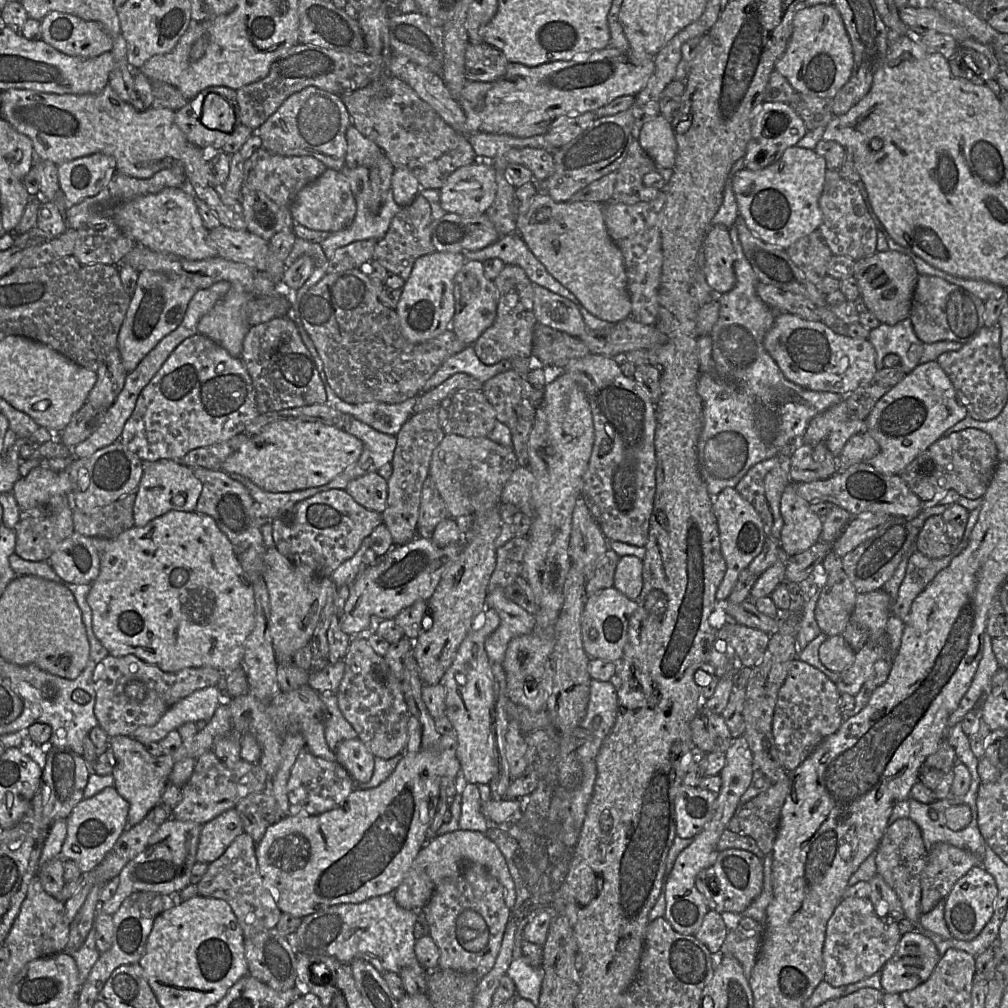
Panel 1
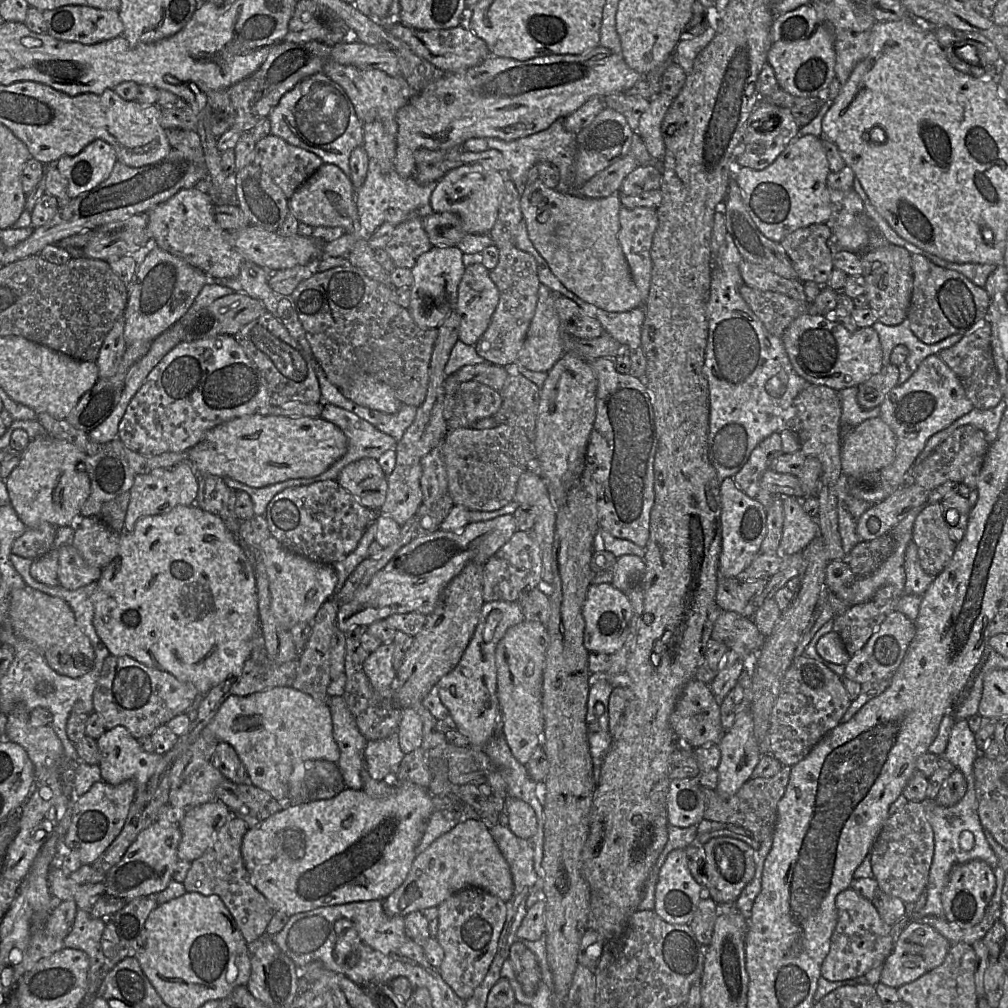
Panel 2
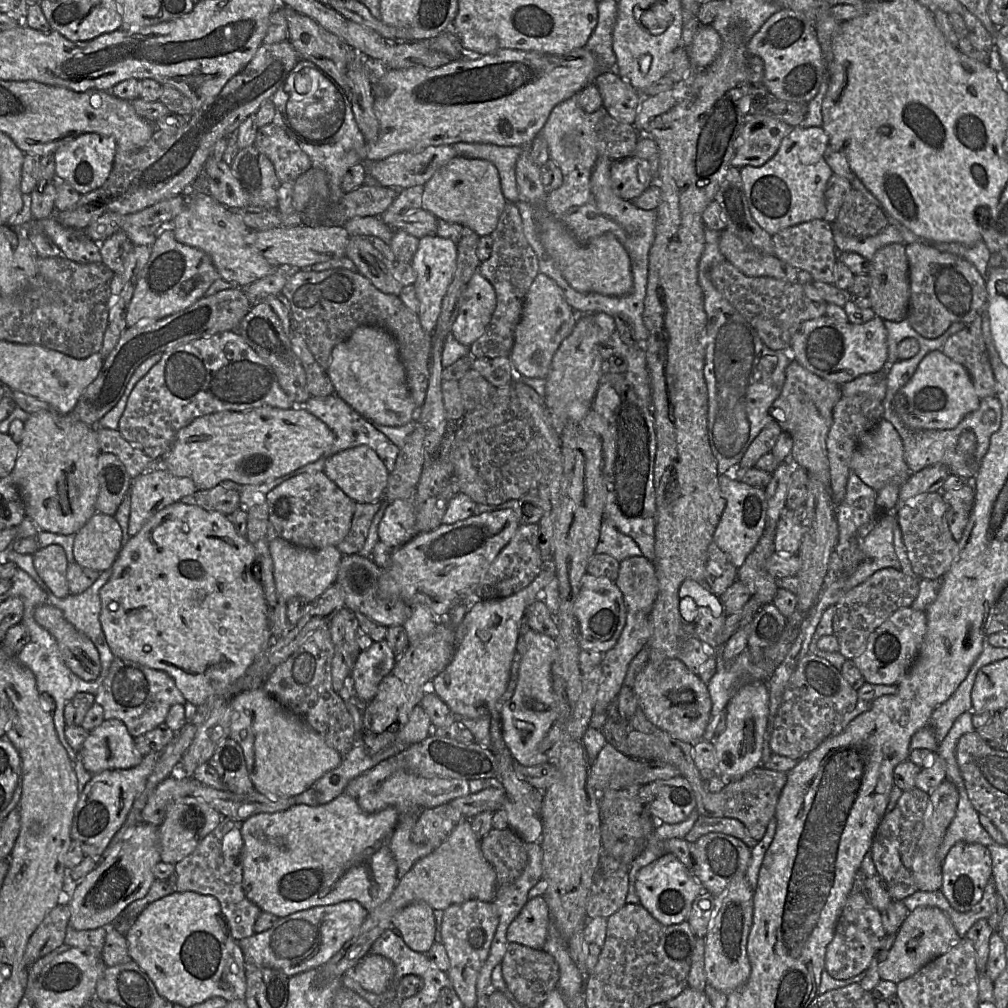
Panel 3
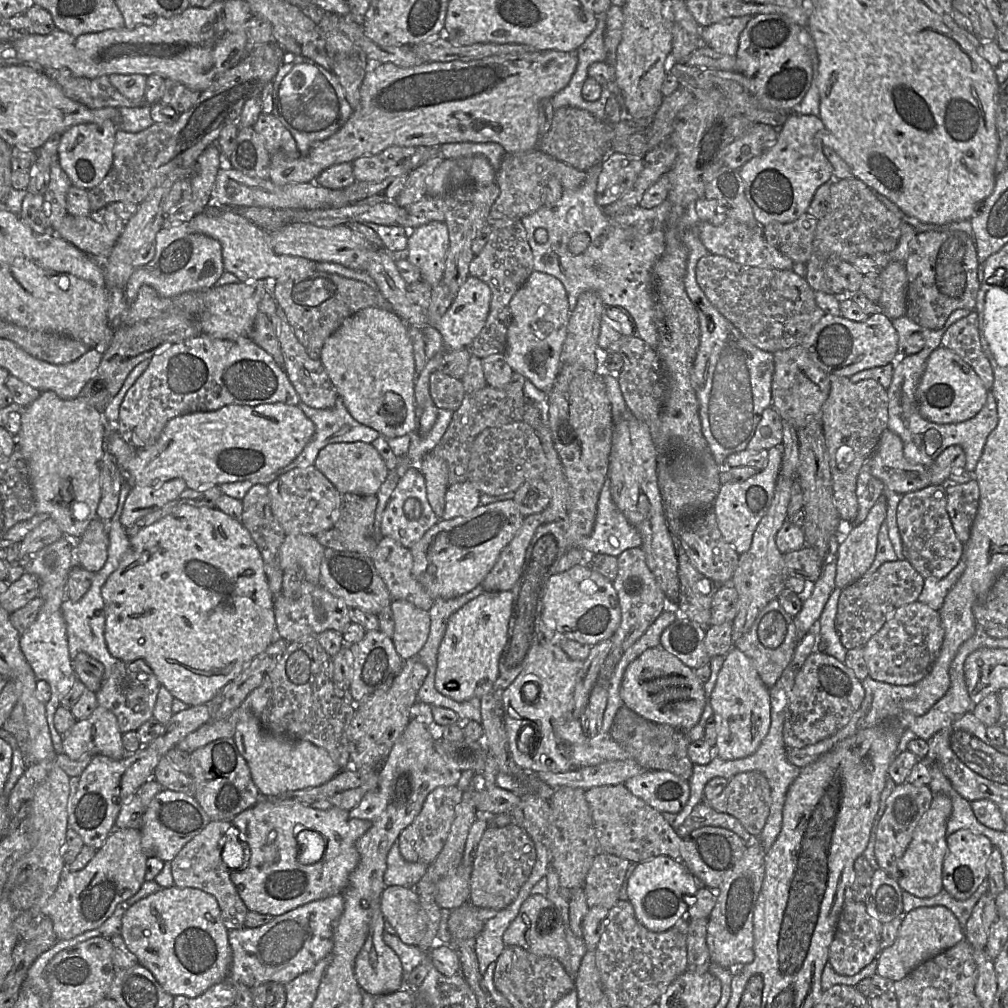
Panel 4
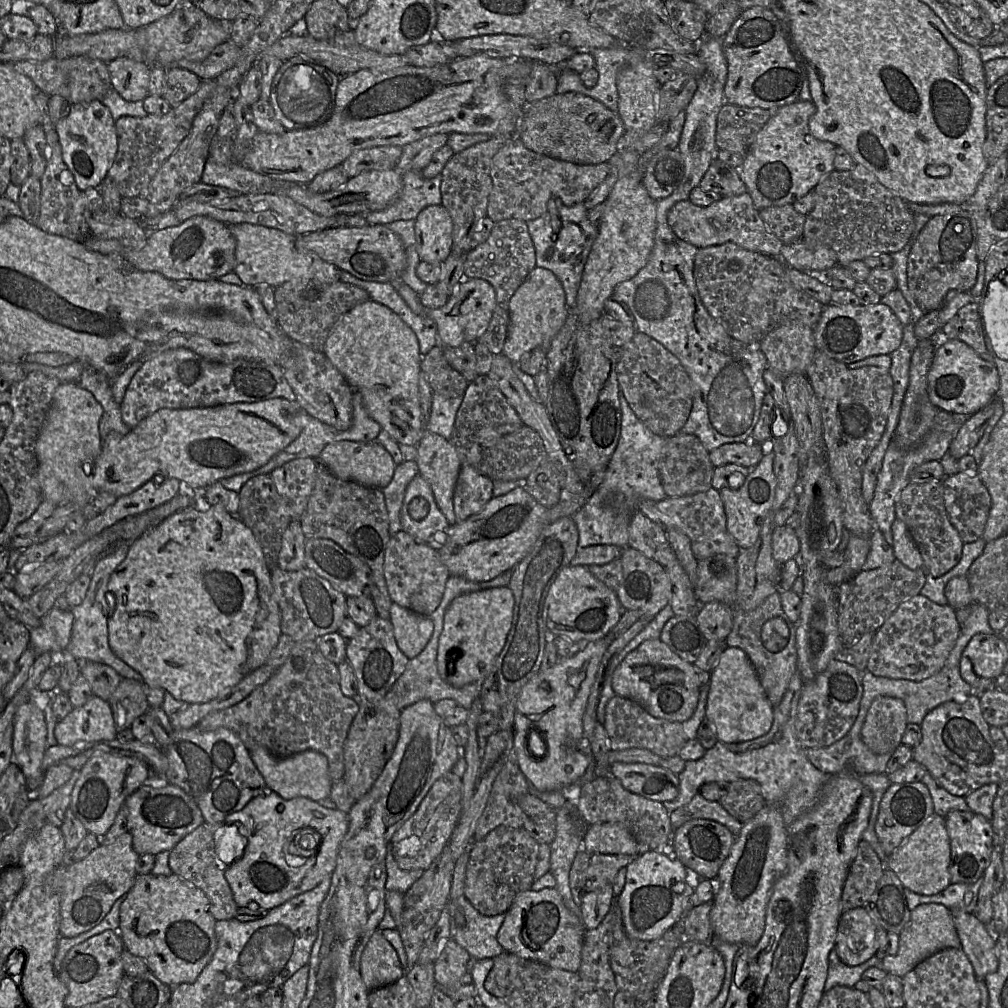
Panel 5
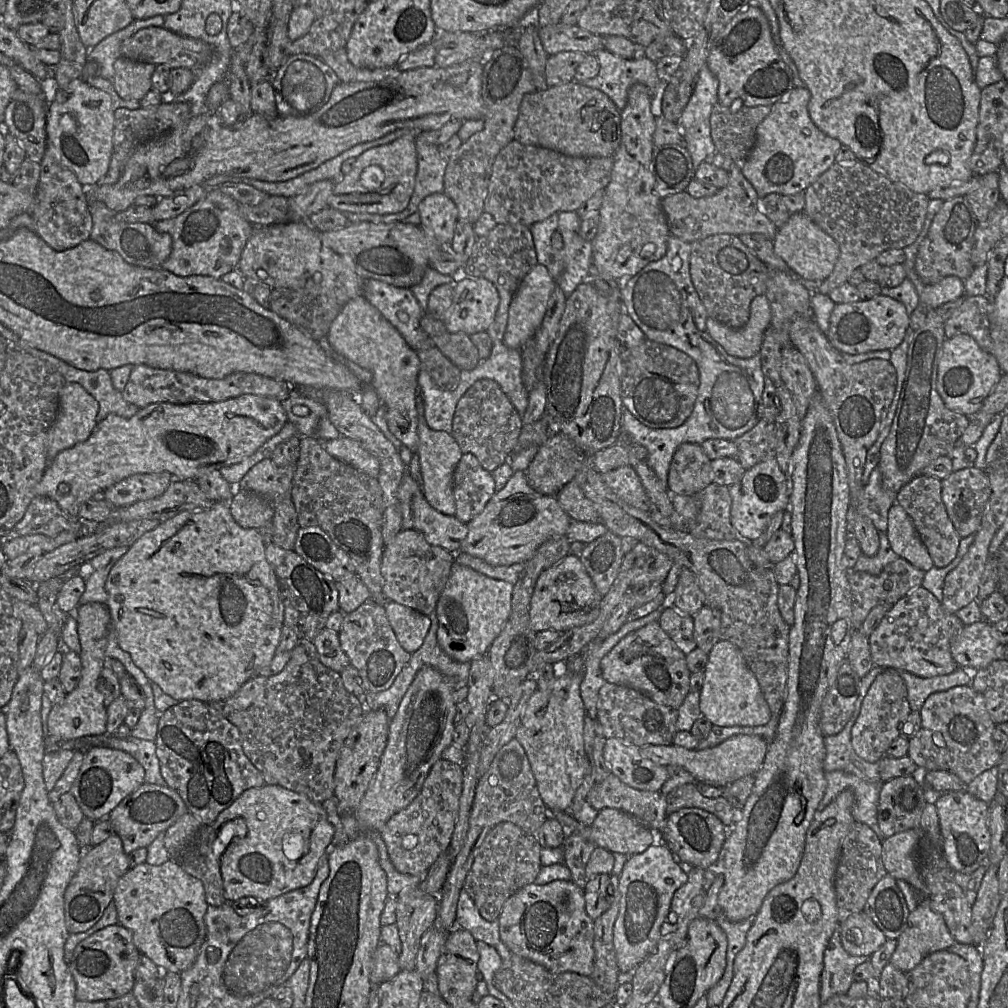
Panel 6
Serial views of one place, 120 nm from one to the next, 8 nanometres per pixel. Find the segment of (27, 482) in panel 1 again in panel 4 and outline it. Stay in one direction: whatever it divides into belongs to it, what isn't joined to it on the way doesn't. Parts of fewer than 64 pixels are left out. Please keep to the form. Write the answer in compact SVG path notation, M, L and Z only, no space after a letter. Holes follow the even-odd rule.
M43 391L40 397L22 409L20 430L16 436L16 447L21 451L28 467L29 479L36 504L36 512L54 520L64 536L80 538L90 522L97 517L101 498L100 468L106 452L105 427L101 413L91 406L83 396L65 400L54 391Z

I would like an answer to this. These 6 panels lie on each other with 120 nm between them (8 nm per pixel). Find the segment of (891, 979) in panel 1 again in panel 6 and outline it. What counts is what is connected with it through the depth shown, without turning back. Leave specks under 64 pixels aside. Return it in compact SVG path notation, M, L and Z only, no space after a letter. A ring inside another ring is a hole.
M922 900L917 909L909 913L907 927L897 940L897 948L890 963L909 974L926 956L937 951L947 950L955 942L942 915L932 910L927 900Z

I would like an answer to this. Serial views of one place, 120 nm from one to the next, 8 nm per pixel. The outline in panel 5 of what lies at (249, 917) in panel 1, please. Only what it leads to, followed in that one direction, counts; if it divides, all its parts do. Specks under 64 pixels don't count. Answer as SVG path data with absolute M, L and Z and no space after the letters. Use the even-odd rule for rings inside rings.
M207 823L199 825L192 832L181 839L172 850L169 851L169 867L175 875L186 884L199 888L209 899L209 912L216 921L230 920L235 918L238 906L234 901L231 888L224 877L227 867L219 868L217 865L218 855L216 847L224 842L232 842L229 834L239 834L237 825L227 823Z

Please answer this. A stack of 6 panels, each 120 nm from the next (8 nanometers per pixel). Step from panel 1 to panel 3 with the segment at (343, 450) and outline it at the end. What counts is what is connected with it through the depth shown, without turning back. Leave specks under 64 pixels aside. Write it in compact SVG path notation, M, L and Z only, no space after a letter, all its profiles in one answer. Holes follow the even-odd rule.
M261 406L240 412L223 411L198 417L185 427L181 428L178 431L171 448L165 454L165 456L161 460L159 460L159 462L160 466L163 466L171 474L178 477L191 478L195 483L197 489L210 489L224 480L231 480L238 484L260 485L272 481L281 476L284 476L288 473L291 473L307 464L316 462L333 445L334 437L334 433L324 422L322 422L320 419L318 419L316 416L314 416L301 406L296 406L289 409L280 409L271 406Z

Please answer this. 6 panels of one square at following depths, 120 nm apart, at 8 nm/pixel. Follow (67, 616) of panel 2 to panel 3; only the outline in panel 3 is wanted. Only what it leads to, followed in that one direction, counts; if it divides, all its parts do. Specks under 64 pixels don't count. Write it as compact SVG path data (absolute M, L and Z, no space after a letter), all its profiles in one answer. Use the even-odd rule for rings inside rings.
M51 604L34 610L34 620L56 640L64 664L85 681L93 681L101 672L100 656L91 639L68 622L62 611Z

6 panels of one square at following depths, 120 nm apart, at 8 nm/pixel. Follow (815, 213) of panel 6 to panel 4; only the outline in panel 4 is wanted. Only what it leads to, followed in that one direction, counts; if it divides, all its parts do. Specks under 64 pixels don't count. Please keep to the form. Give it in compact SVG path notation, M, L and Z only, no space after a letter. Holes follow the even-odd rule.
M856 177L831 181L828 208L825 215L817 221L812 254L806 263L804 278L814 291L831 292L824 278L824 266L831 254L838 254L842 260L852 262L858 257L872 256L877 252L889 252L896 248L901 235L902 222L877 199L875 193Z

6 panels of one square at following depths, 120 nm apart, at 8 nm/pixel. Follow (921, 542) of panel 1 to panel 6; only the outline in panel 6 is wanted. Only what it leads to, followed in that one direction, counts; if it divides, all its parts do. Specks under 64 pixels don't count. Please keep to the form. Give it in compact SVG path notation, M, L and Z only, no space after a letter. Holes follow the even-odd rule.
M919 474L897 493L896 502L911 518L920 539L926 546L935 567L947 566L956 557L961 537L948 516L942 499L942 484L939 478Z

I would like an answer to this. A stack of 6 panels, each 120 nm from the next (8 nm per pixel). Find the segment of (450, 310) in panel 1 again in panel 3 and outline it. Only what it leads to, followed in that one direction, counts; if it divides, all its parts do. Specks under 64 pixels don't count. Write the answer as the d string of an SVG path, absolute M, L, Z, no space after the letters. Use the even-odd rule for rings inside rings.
M436 235L419 239L419 245L411 265L416 273L414 287L419 300L418 318L425 332L432 334L441 311L442 300L453 280L456 269L457 245L454 241Z

